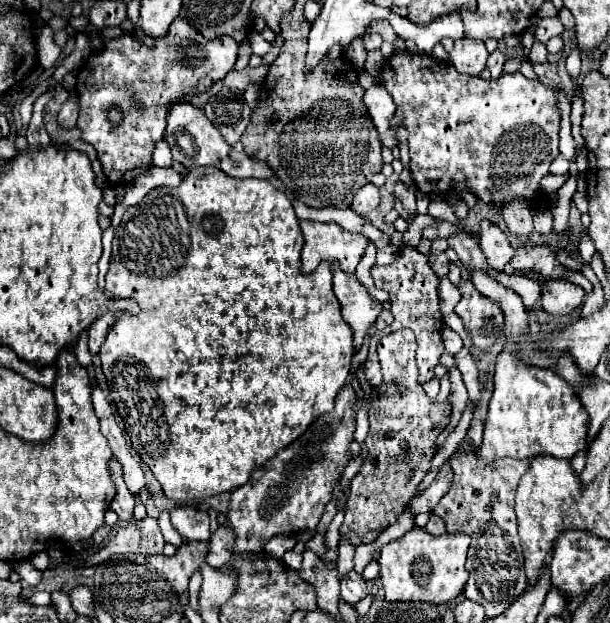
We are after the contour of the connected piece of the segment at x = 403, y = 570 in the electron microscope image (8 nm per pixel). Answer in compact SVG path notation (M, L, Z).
M415 526L399 540L393 540L381 548L381 584L385 600L415 600L445 604L457 598L467 582L467 548L471 538L465 534L441 534L433 536L425 528Z

